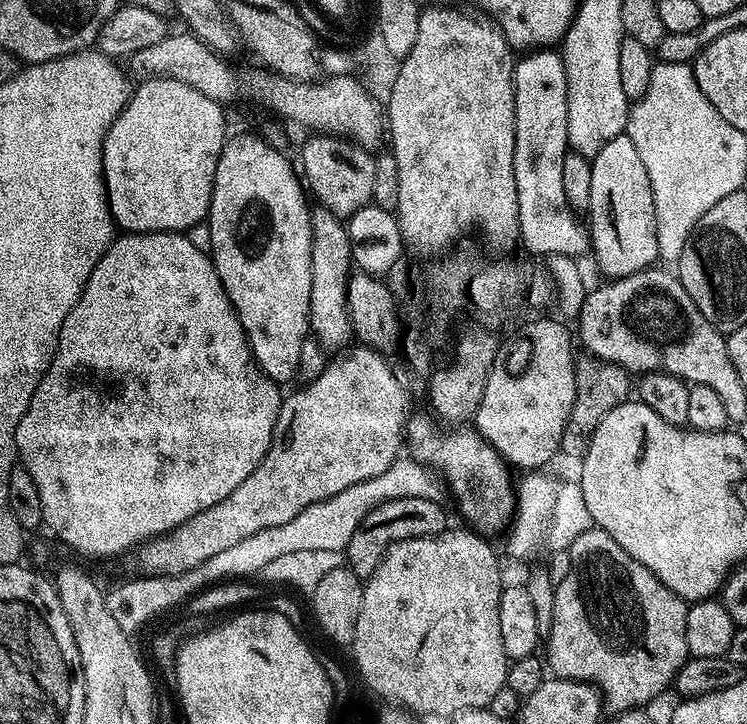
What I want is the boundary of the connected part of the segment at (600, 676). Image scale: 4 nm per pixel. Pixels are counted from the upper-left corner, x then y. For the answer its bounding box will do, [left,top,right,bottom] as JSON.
[546,527,689,689]

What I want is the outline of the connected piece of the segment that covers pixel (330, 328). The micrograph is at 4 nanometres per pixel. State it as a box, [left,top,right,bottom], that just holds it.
[310,207,353,350]

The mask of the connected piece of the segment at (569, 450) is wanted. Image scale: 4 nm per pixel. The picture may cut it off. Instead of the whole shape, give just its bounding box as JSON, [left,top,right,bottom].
[560,354,630,461]

